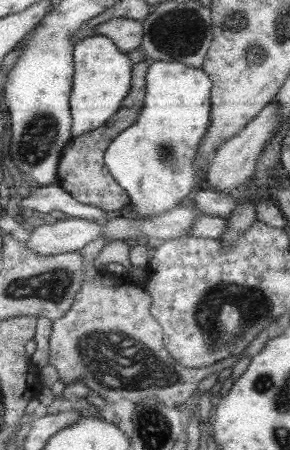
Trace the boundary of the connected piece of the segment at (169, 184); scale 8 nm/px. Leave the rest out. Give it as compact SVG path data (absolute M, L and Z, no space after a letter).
M151 61L145 83L146 96L140 116L109 144L103 157L110 175L130 199L129 214L144 220L175 209L184 197L195 192L199 167L196 153L210 127L212 90L210 77L204 70L178 61Z

